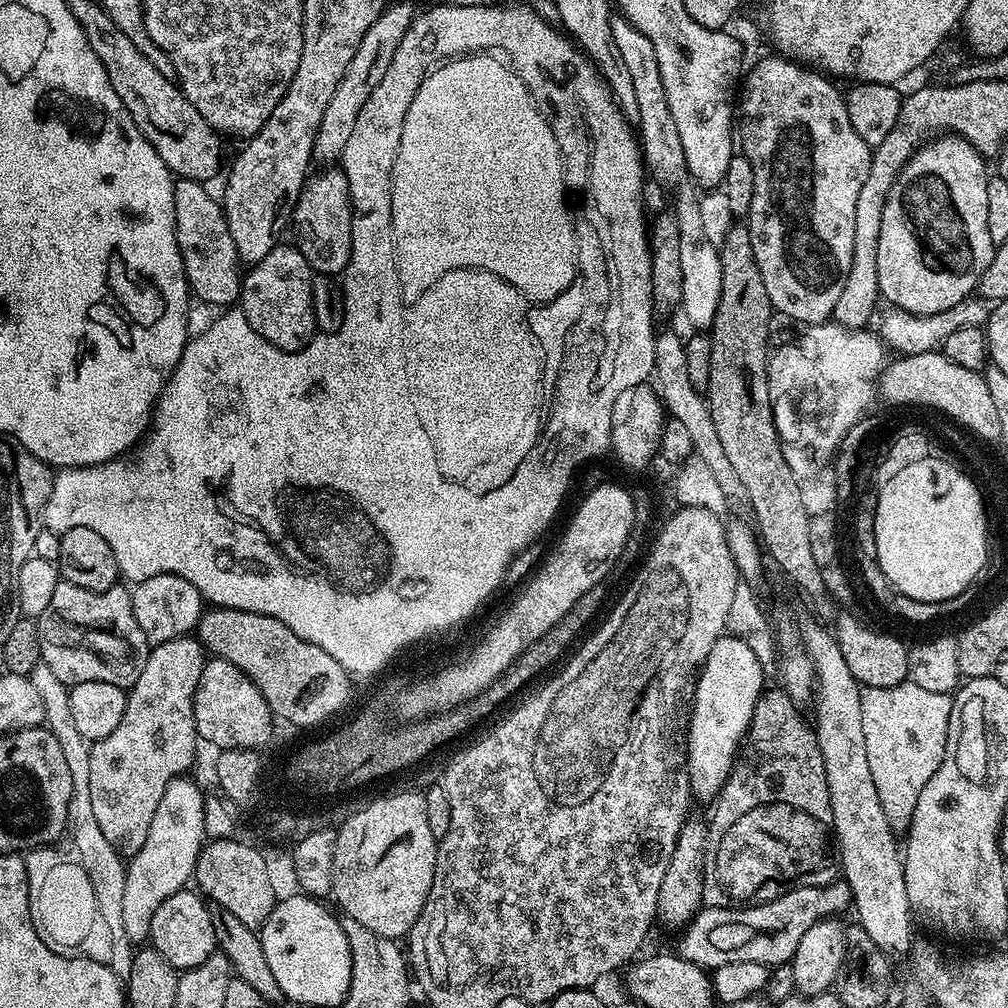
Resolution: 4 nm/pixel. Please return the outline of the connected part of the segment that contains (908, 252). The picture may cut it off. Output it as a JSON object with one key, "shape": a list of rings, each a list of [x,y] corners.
{"shape":[[[948,134],[925,143],[898,174],[890,198],[886,198],[886,210],[882,210],[882,234],[878,234],[878,286],[881,297],[889,300],[893,309],[922,317],[938,315],[977,291],[994,251],[986,226],[986,186],[990,176],[984,173],[984,164],[985,157],[973,144]]]}

